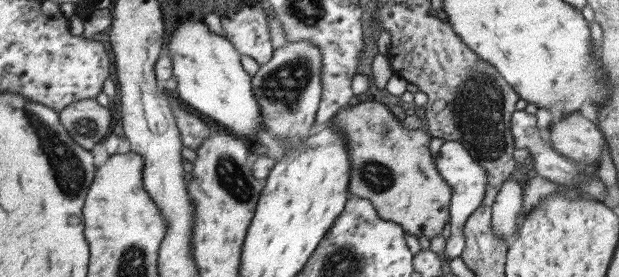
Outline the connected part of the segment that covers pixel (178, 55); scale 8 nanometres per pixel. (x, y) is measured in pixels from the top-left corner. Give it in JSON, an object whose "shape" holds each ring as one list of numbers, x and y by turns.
{"shape":[[186,20,170,32,164,50,168,51,168,58,172,62,171,74,176,80,174,93,181,101,186,101,196,111,202,111,202,115,212,119,212,123,231,134,243,140,255,139,261,123,260,108,250,89,251,75,242,70,240,55,225,37,208,31,204,21]]}

